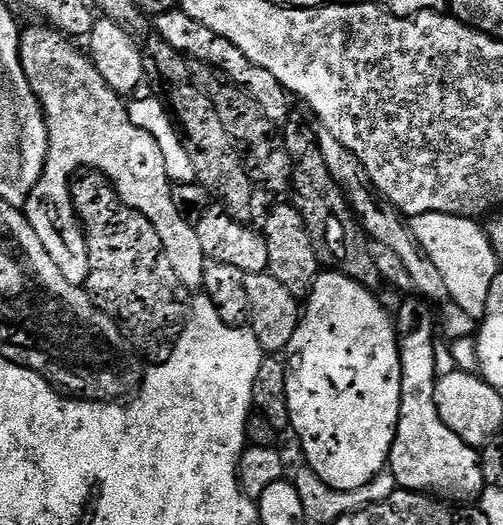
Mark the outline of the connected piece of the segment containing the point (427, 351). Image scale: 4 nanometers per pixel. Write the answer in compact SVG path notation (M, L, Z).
M413 298L399 309L398 315L396 311L402 388L398 436L390 450L388 470L396 477L399 488L433 493L446 501L474 501L484 490L480 455L440 421L436 409L436 315L430 312L431 304L427 300Z

